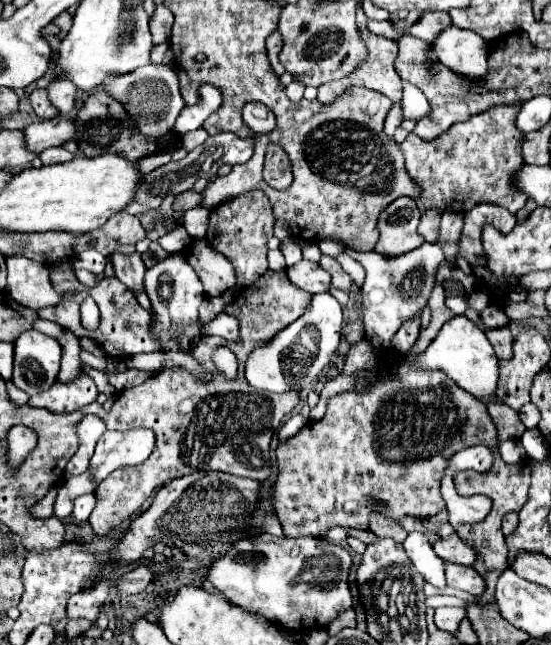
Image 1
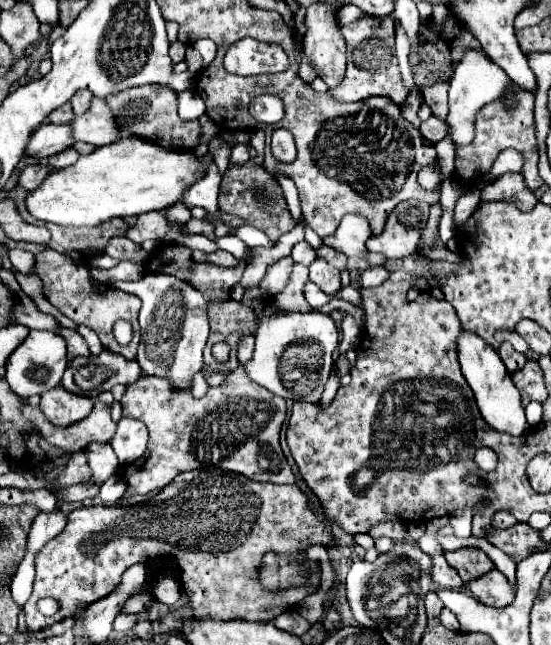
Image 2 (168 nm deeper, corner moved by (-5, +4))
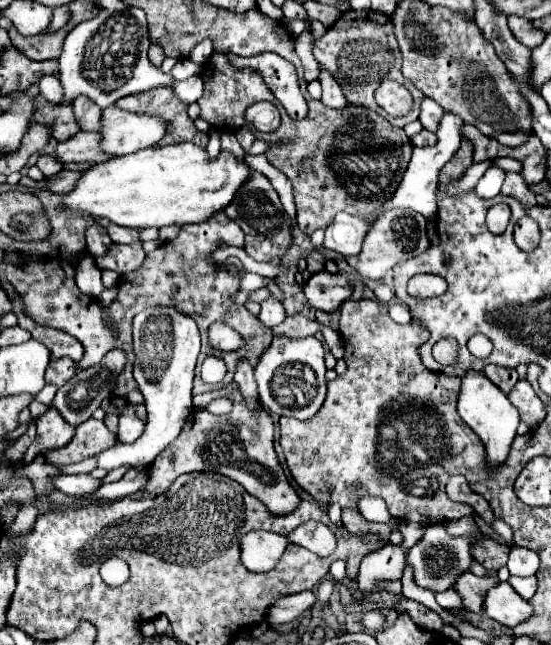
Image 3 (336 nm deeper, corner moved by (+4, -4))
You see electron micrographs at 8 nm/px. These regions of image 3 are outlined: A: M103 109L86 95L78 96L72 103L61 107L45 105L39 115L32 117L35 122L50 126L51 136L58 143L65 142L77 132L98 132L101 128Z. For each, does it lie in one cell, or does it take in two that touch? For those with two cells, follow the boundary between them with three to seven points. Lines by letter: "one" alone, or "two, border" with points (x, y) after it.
A: two, border (71, 103), (73, 117), (81, 130)

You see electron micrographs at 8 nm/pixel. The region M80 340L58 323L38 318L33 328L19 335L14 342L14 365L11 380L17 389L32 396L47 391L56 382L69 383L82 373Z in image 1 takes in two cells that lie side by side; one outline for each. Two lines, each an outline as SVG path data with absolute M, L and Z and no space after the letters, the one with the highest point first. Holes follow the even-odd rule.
M41 318L34 320L32 329L57 339L57 342L61 345L62 357L58 381L69 383L84 373L82 362L79 358L80 340L71 331L61 327L58 323Z
M31 328L14 342L11 380L29 396L41 394L58 381L61 357L62 347L57 339Z

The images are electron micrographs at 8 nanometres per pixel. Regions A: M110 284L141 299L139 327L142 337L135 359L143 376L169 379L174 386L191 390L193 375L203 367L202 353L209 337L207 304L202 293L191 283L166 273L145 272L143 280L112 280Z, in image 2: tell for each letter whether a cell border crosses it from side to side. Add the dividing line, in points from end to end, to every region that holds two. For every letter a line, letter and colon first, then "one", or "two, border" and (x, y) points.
A: one

